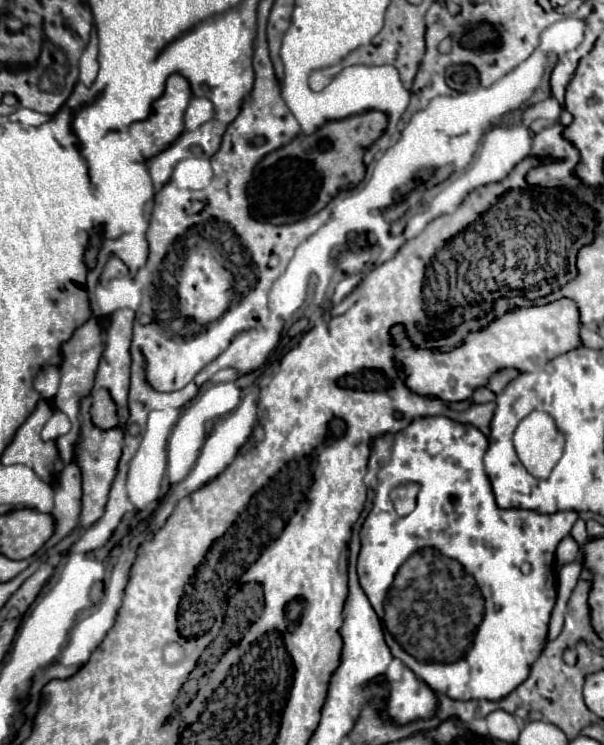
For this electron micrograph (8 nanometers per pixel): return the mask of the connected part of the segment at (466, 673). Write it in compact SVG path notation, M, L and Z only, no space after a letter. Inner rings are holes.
M425 416L415 418L405 430L395 434L391 460L377 474L377 496L373 500L373 510L369 512L361 530L361 552L357 562L359 582L379 616L383 616L383 600L395 578L399 566L421 548L437 548L441 554L461 562L469 574L475 576L483 598L485 616L473 640L473 648L463 660L451 664L421 664L409 656L393 638L389 638L389 648L395 658L409 666L417 678L421 678L435 692L445 694L453 700L501 700L505 694L515 690L527 676L535 658L541 654L547 638L547 626L551 610L557 598L557 574L555 574L555 550L557 544L571 532L577 520L577 512L557 512L557 514L537 514L533 510L505 510L495 500L491 492L489 478L483 470L483 454L487 450L487 438L481 430L469 424L455 422L447 416ZM419 484L417 506L411 514L399 516L395 512L391 492L397 486ZM531 564L531 572L523 574L521 566Z

